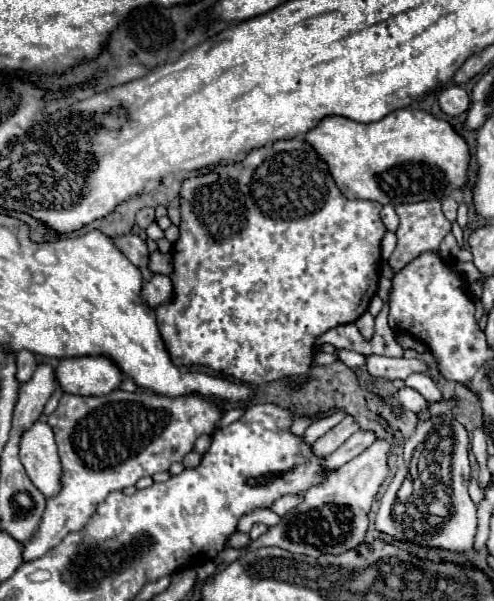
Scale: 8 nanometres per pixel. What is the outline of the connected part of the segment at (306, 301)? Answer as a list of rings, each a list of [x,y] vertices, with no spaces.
[[[282,139],[260,149],[254,149],[246,155],[244,161],[232,165],[218,165],[206,175],[190,177],[182,183],[180,189],[180,209],[182,209],[182,223],[180,223],[180,239],[174,243],[174,301],[160,305],[156,309],[158,325],[170,351],[172,361],[176,365],[206,365],[220,375],[228,375],[236,381],[260,385],[268,381],[276,381],[282,377],[304,375],[312,365],[312,345],[314,339],[334,329],[338,325],[354,323],[370,305],[372,297],[378,291],[380,281],[380,241],[386,235],[386,227],[380,219],[382,205],[376,201],[352,201],[346,199],[340,189],[336,187],[332,175],[328,173],[328,165],[316,155],[316,151],[304,143],[302,139]]]

